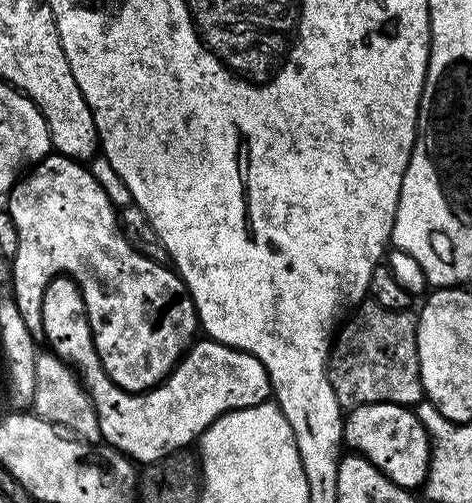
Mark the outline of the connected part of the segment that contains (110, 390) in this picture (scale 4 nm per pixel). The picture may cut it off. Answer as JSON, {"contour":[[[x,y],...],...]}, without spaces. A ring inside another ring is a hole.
{"contour":[[[60,275],[53,278],[42,296],[41,320],[39,328],[45,332],[49,340],[48,348],[56,353],[62,361],[68,361],[79,374],[82,385],[93,400],[93,406],[99,419],[101,441],[118,449],[134,463],[158,461],[167,455],[177,452],[193,444],[208,429],[210,423],[218,421],[225,413],[233,409],[246,409],[261,405],[270,400],[273,384],[269,381],[267,371],[253,353],[244,353],[242,349],[232,349],[229,345],[220,345],[212,339],[201,339],[190,345],[185,356],[177,362],[172,373],[151,389],[143,393],[129,393],[116,385],[103,371],[99,355],[95,351],[93,333],[89,329],[89,319],[85,315],[85,304],[81,302],[81,293],[71,277]]]}

